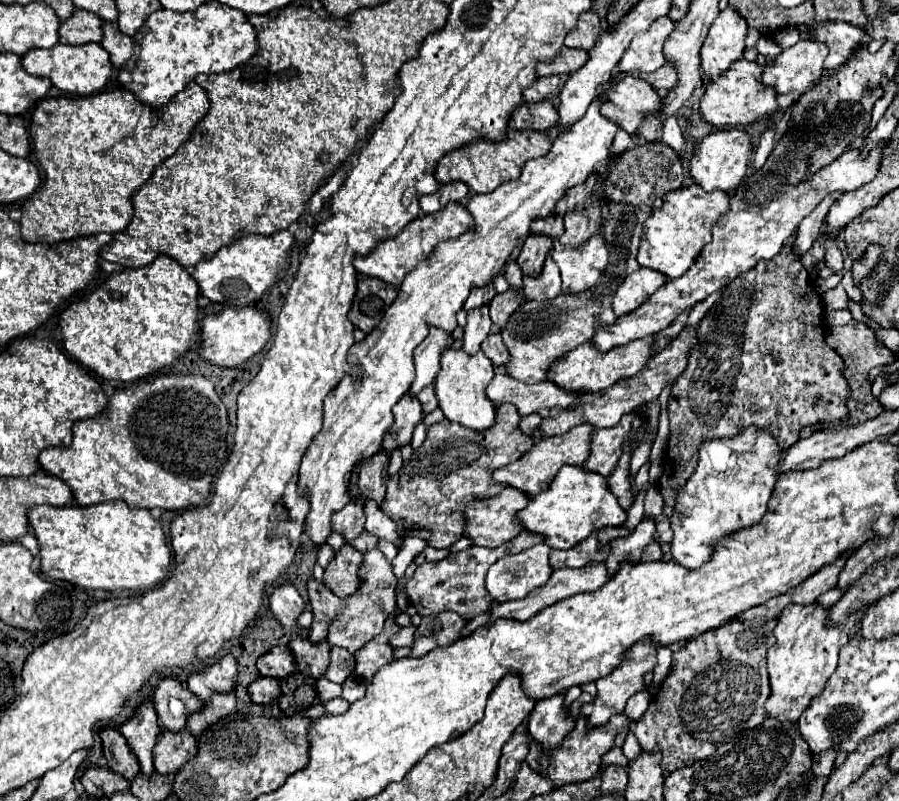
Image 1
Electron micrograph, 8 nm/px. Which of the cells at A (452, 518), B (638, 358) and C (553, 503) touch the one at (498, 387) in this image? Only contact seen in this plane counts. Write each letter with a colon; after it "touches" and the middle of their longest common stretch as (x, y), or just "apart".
A: touches (512, 405)
B: touches (559, 389)
C: apart

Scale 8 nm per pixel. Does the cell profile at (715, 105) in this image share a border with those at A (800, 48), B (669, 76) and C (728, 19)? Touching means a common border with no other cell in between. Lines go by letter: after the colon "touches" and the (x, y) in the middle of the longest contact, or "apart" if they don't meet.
A: touches (765, 84)
B: apart
C: touches (726, 68)

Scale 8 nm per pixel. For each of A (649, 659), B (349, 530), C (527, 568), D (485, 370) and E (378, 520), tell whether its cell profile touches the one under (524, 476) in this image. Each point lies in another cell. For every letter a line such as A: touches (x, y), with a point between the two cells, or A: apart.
A: apart
B: apart
C: apart
D: apart
E: apart

